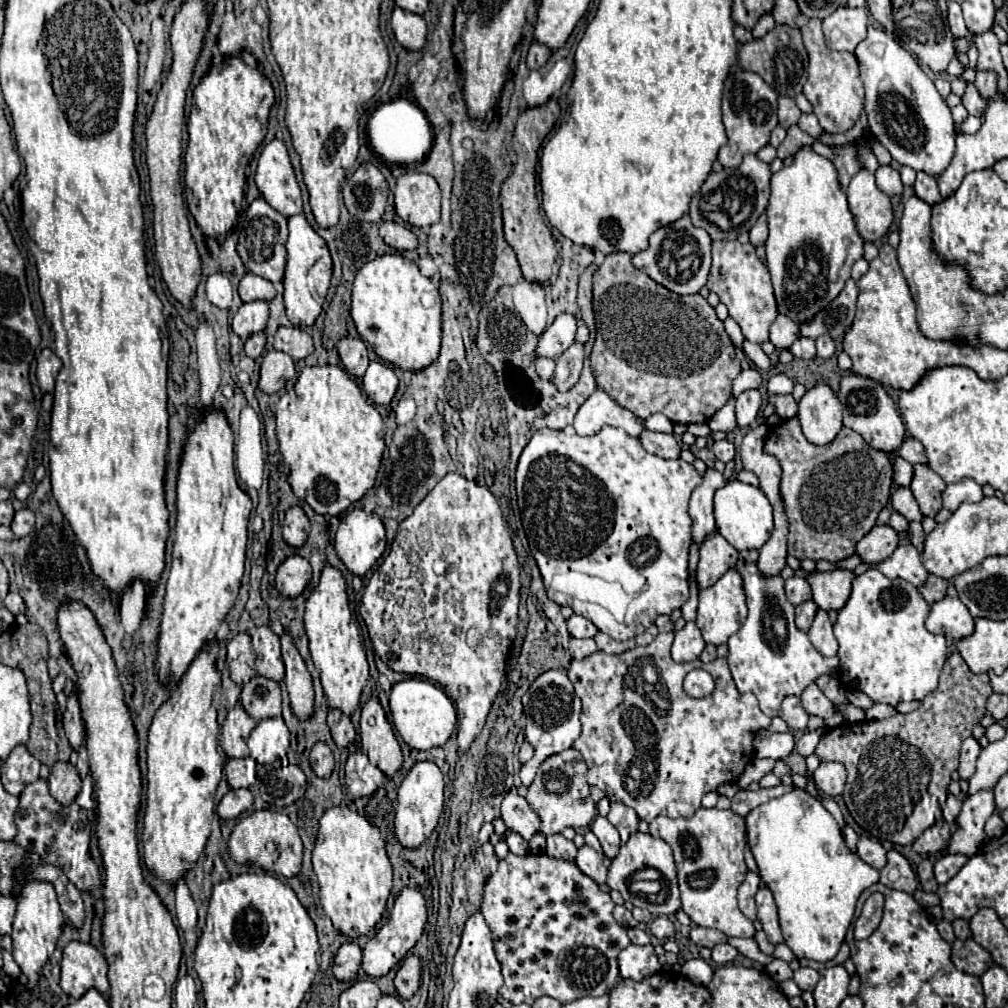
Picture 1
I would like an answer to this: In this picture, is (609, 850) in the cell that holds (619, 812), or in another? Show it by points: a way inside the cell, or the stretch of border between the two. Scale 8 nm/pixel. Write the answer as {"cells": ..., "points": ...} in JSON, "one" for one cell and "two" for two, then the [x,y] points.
{"cells":"two","points":[[607,818],[616,827],[616,830],[618,830],[618,832],[620,833],[621,843]]}

